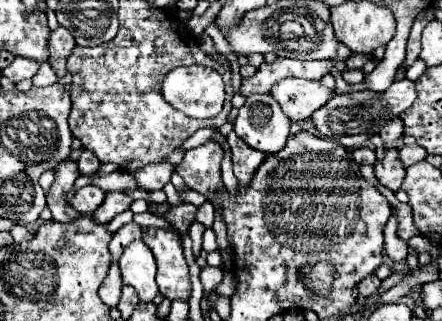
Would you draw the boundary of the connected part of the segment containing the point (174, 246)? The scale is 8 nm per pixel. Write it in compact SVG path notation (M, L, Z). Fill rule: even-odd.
M148 227L142 239L154 253L158 265L158 287L168 299L188 299L190 297L190 275L188 263L180 249L180 237L172 229Z

